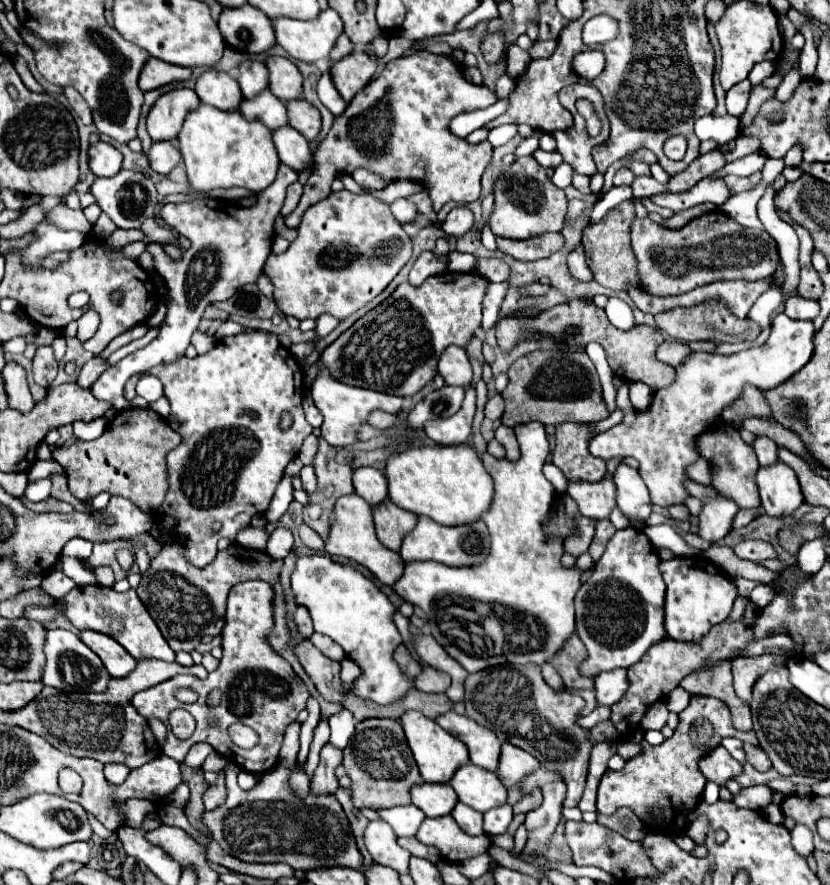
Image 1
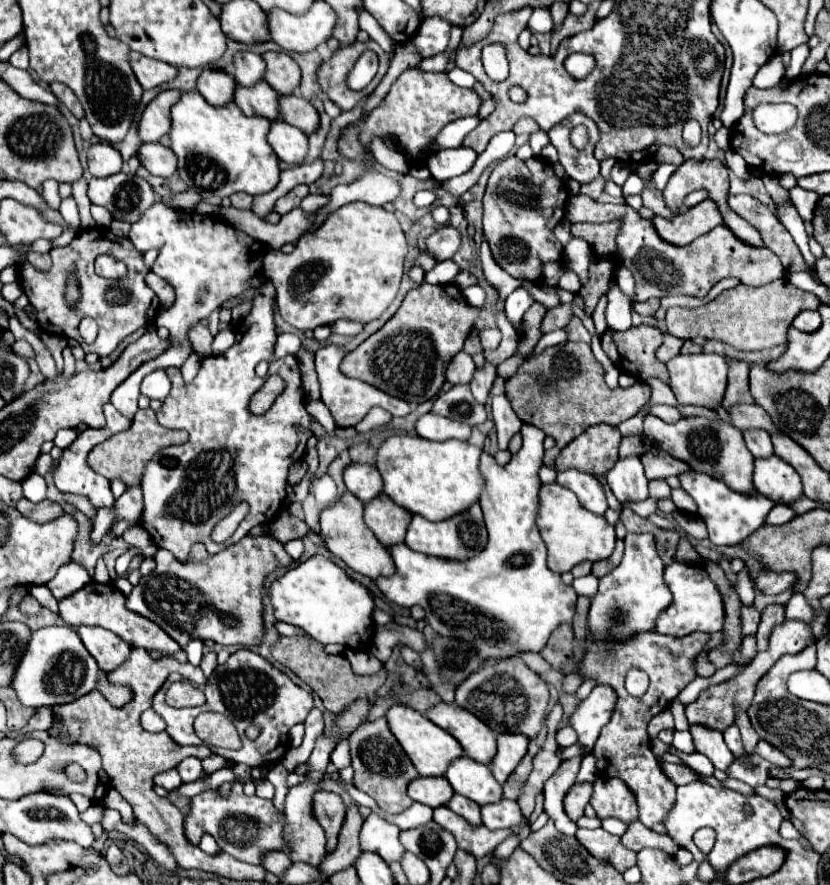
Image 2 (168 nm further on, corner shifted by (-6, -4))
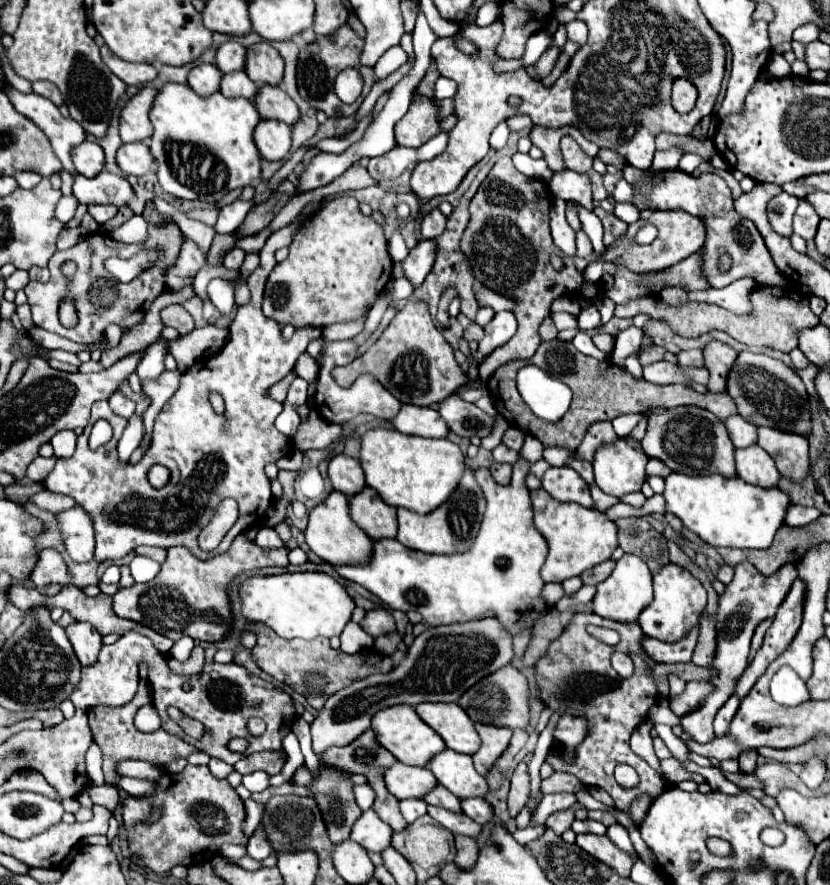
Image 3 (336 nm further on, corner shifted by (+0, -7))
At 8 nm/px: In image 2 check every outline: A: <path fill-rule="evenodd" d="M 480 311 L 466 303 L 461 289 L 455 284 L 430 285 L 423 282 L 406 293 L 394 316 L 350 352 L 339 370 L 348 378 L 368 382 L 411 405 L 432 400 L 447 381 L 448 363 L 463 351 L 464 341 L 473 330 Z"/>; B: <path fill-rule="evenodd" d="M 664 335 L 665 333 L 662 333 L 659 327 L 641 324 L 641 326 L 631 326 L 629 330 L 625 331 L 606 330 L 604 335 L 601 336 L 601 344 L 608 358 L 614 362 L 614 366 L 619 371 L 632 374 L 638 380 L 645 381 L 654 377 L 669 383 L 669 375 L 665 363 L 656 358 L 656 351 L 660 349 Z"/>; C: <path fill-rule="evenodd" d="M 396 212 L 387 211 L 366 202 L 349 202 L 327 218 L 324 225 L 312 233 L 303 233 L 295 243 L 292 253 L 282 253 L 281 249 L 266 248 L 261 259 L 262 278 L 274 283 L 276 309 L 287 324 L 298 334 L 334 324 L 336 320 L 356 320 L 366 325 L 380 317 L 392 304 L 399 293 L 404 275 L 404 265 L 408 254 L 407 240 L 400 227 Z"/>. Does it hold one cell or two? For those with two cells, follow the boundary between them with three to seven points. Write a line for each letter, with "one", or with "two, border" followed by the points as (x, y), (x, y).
A: one
B: one
C: one

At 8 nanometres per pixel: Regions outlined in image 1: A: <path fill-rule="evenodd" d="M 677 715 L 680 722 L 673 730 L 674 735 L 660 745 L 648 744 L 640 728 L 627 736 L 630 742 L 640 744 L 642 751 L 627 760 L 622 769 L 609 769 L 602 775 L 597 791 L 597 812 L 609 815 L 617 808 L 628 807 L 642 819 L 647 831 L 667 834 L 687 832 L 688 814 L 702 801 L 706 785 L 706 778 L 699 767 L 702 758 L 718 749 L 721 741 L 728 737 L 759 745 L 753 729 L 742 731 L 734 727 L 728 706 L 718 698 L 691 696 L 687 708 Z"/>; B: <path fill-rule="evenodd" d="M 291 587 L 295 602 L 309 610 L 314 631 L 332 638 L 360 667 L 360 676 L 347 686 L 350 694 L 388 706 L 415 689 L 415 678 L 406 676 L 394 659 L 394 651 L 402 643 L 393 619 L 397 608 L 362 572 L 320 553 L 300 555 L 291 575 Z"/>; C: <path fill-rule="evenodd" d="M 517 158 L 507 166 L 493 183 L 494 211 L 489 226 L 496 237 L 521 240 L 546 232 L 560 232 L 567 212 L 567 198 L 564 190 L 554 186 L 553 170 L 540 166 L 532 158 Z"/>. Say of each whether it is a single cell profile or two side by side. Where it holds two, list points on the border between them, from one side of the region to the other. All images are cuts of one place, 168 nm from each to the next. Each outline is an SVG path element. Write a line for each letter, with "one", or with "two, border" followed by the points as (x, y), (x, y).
A: one
B: one
C: one

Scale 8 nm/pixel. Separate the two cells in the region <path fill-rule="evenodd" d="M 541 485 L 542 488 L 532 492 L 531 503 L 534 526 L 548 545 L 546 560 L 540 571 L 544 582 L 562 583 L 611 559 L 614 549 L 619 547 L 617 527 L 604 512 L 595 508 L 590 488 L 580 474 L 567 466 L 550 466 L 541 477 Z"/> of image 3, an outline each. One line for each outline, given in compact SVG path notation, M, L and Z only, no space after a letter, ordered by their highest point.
M550 466L541 477L541 485L558 501L578 503L586 509L595 508L588 484L570 467Z
M543 487L532 492L531 503L534 526L548 545L546 560L540 571L545 583L562 583L569 577L581 576L582 572L611 559L614 549L619 547L615 523L597 508L586 509L578 503L558 501Z

